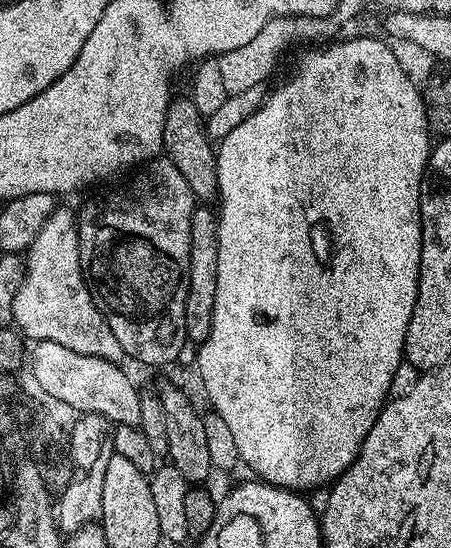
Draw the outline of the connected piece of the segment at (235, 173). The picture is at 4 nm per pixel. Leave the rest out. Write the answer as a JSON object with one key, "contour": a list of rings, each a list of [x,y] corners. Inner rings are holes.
{"contour":[[[381,38],[333,40],[324,48],[306,49],[309,51],[298,60],[297,71],[290,76],[289,82],[281,82],[274,90],[270,89],[264,104],[251,112],[239,128],[227,132],[215,150],[217,198],[221,202],[221,207],[215,210],[219,272],[215,280],[211,332],[207,340],[196,347],[197,374],[213,405],[210,406],[212,413],[223,416],[227,423],[235,439],[235,448],[239,448],[241,462],[249,465],[260,481],[294,492],[328,487],[357,459],[367,432],[371,432],[390,397],[389,390],[394,389],[395,368],[403,361],[407,324],[417,299],[421,267],[421,184],[425,181],[425,165],[429,163],[431,131],[422,91],[417,91],[412,76],[392,50],[393,46]]]}

